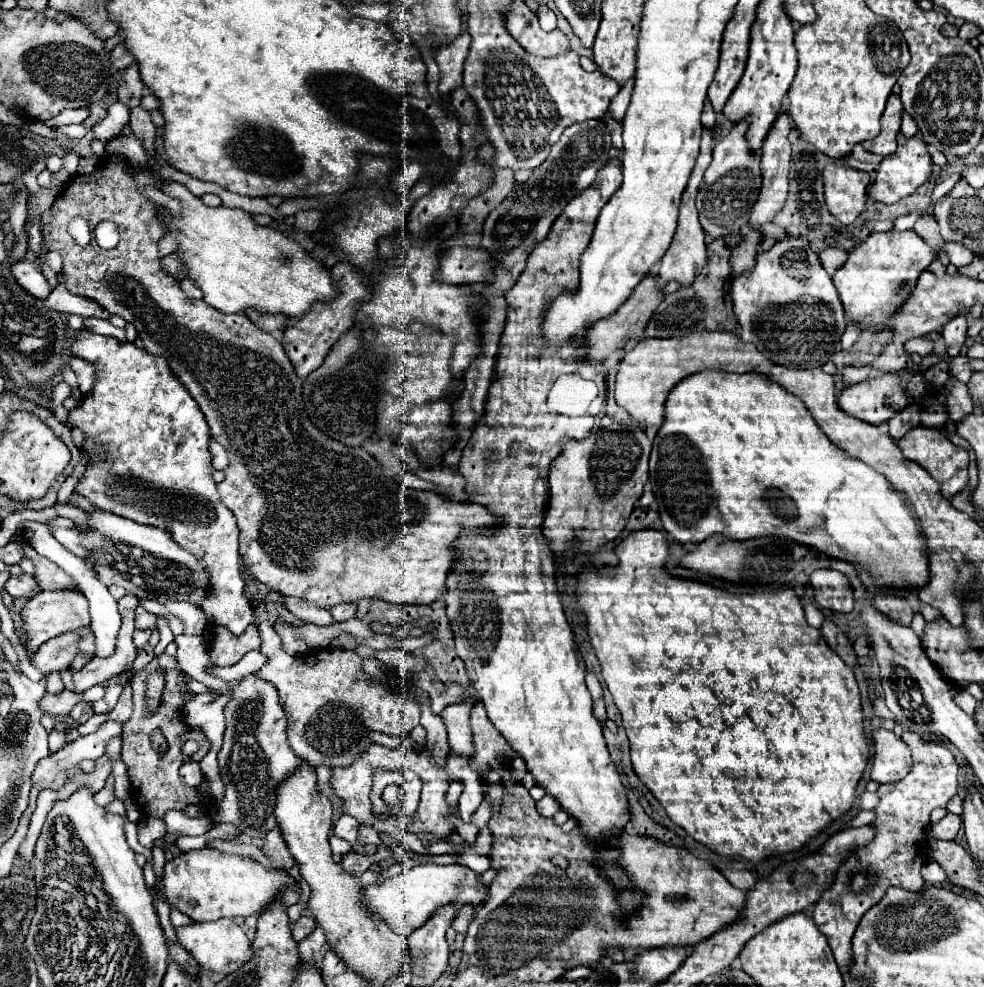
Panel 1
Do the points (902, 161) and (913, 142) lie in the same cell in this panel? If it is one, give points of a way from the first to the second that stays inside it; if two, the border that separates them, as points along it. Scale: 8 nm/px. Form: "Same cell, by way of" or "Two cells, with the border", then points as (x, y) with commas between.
Same cell, by way of (910, 152)

